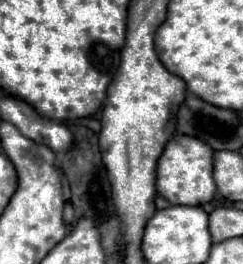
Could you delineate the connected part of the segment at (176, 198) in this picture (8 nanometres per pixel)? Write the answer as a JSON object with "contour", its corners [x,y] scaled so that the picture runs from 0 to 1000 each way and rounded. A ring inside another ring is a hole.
{"contour":[[[712,511],[679,549],[671,587],[646,610],[646,731],[679,746],[704,777],[844,777],[885,746],[885,686],[868,678],[877,580],[827,527],[786,527],[786,511]]]}

